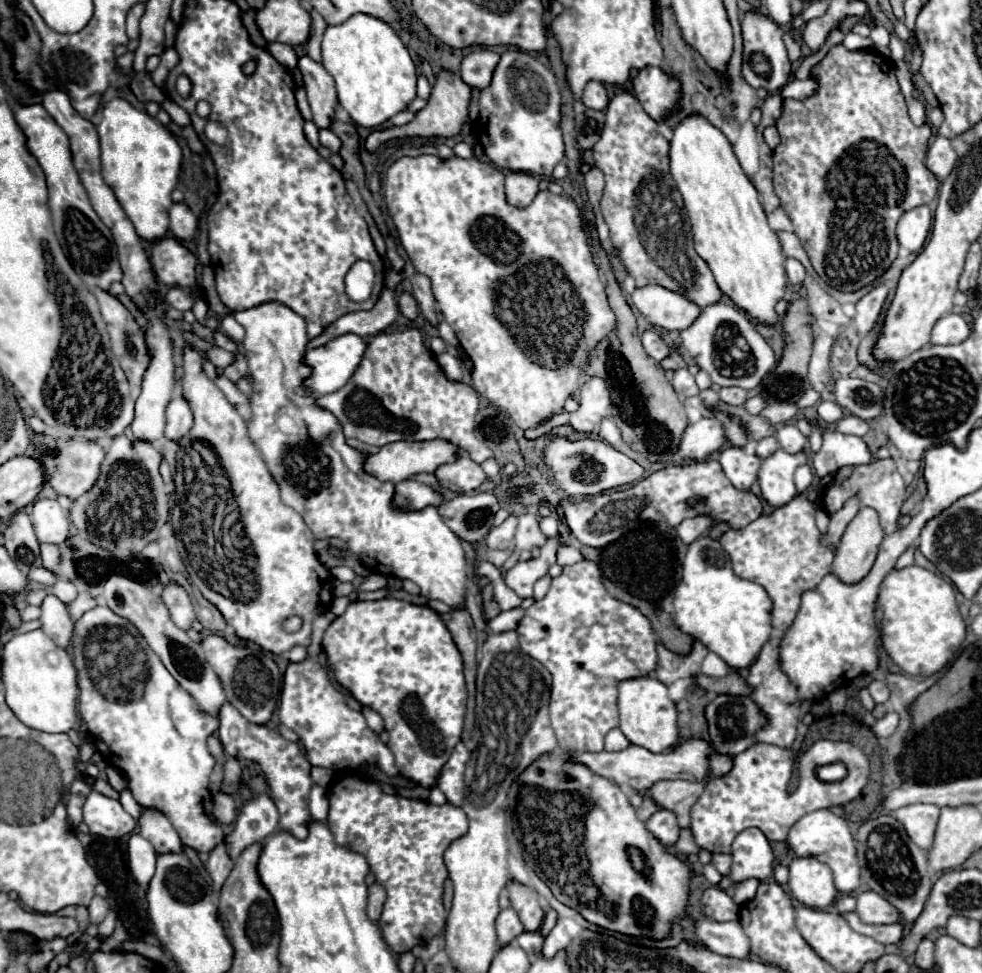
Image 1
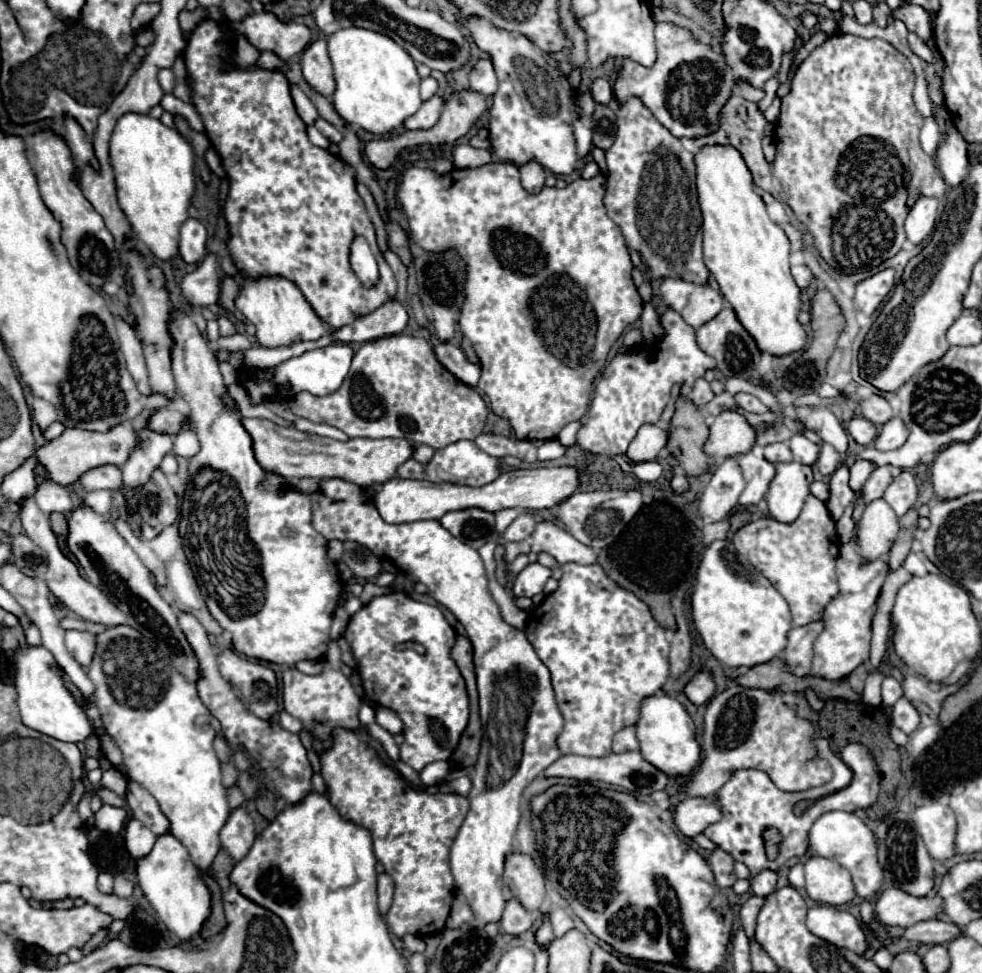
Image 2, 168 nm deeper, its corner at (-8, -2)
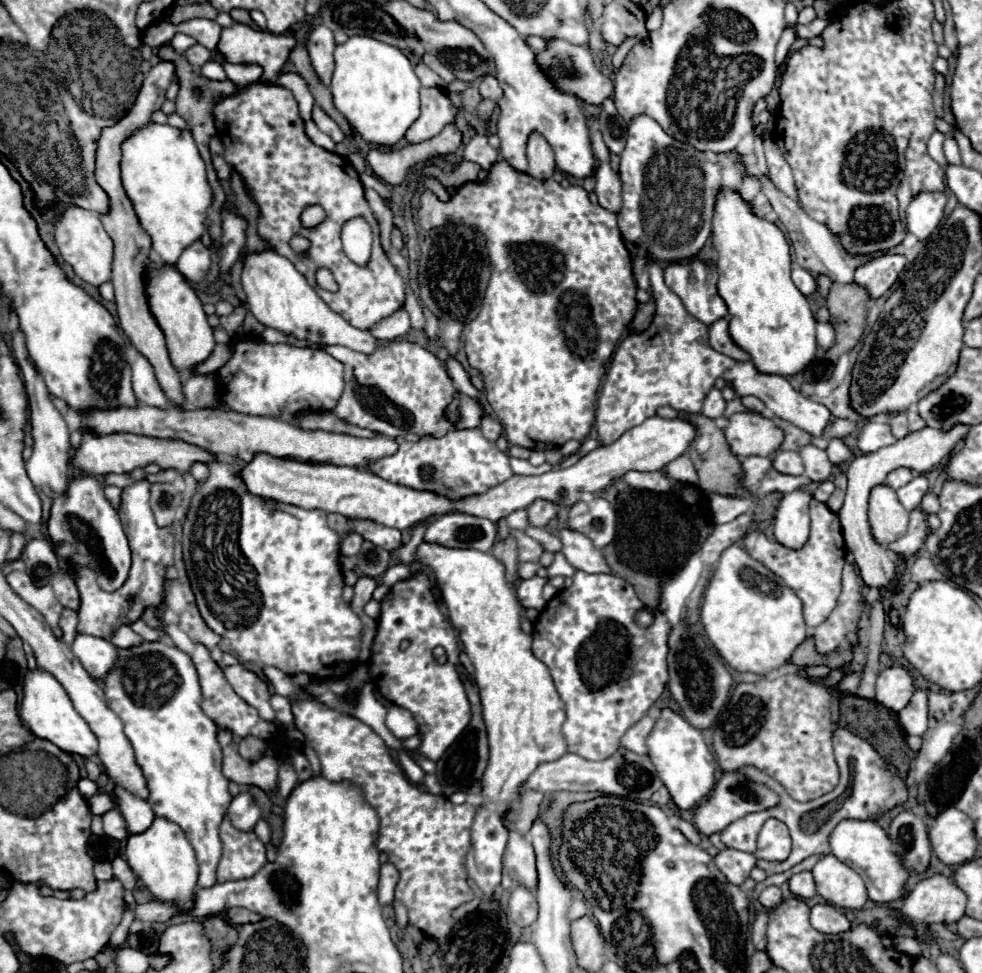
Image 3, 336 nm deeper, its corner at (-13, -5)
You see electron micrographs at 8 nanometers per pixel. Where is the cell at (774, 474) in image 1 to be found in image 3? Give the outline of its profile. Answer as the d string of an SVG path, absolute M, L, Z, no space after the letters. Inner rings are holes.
M796 488L782 496L774 514L774 536L780 544L788 548L800 548L808 540L810 500L812 496L804 488Z

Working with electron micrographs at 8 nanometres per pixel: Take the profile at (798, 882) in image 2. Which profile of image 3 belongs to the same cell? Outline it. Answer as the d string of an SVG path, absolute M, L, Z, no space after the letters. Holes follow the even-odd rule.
M800 872L800 874L794 874L794 876L790 878L790 890L792 890L794 896L800 896L800 898L812 898L812 896L816 894L812 872Z

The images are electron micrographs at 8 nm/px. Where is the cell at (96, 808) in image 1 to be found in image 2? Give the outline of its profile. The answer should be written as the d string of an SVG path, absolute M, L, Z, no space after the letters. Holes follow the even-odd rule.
M103 805L95 813L97 829L107 831L107 833L119 833L125 827L125 819L127 819L127 811L125 809L115 809L111 805Z

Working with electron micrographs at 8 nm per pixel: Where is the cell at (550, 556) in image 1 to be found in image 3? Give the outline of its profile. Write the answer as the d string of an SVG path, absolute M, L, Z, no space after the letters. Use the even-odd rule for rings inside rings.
M532 576L528 580L520 580L518 584L518 600L524 608L536 608L542 610L546 606L546 600L542 598L542 588L548 582L548 578L540 578L540 576Z

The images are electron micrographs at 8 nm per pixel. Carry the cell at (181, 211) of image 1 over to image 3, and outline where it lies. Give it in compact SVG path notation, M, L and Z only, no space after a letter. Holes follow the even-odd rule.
M196 240L194 244L190 244L182 256L178 258L176 262L176 268L178 272L188 278L190 282L200 282L208 270L210 270L210 264L212 264L212 258L210 258L210 250L204 248L204 244L200 240Z

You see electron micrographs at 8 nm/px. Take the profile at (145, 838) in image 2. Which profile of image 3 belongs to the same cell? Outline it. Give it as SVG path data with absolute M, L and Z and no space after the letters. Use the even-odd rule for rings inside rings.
M116 788L116 802L130 834L142 834L152 826L156 816L146 800L136 800L136 796L128 796L128 792L120 792L120 788Z

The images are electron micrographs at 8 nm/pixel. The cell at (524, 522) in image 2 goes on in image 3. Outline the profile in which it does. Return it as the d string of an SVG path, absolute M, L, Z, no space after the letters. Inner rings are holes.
M536 500L536 504L526 508L528 522L530 522L530 526L544 528L558 514L558 510L560 508L556 508L556 504L548 504L546 500Z

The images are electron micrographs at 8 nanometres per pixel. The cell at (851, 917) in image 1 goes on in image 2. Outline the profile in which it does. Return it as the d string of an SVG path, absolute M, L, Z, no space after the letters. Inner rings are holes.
M929 919L929 921L921 921L915 923L911 927L905 929L905 939L917 941L917 943L931 943L931 945L941 945L947 943L955 937L959 937L963 931L959 925L955 923L947 923L941 919Z

